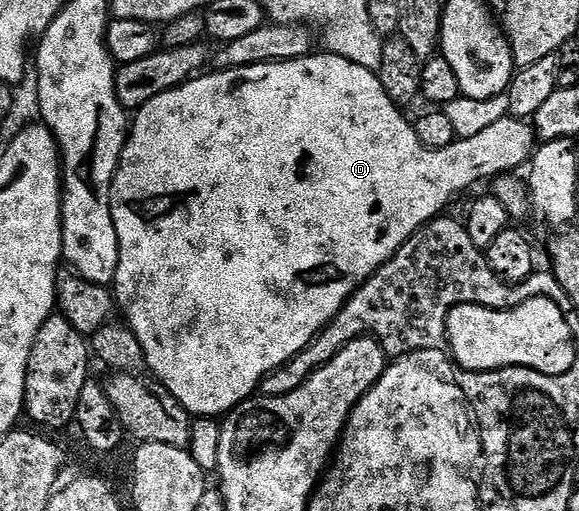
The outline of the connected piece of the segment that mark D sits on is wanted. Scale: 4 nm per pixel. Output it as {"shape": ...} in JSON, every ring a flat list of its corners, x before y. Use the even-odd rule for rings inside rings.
{"shape":[[311,53,304,56,303,59,293,59,292,61,284,61,283,63,261,63,260,65,237,67,236,69,228,69,227,71,211,70,209,73,203,73,189,79,187,83,181,83,176,89,168,89,164,93,160,93,160,97,152,97,152,101,148,101,148,105,138,108,132,122,129,124,126,144,118,162,116,177,112,181,112,193,110,194,112,221,116,221,116,237,120,241,120,265,116,265,116,277,112,284,112,294,117,306,120,308,121,314,122,311,126,314,125,322,134,330,136,337,140,341,140,345,144,349,146,367,148,371,151,371,149,374,157,382,161,383,164,389,168,389,168,393,172,393,172,397,176,397,176,401,180,401,182,408,191,417,222,417,233,411,235,407,239,407,245,399,251,398,261,388,262,382,265,381,267,375,271,375,277,367,283,367,292,357,299,355,332,322,336,317,336,313,340,313,342,306,353,297,355,289,360,285,364,285,364,281,368,281,368,277,372,277,372,273,376,273,382,268,398,252,400,245,407,243,425,223,430,223,433,219,439,218,445,212,442,210,461,191,466,191,469,187,476,186,481,179,493,181,500,175,517,172,519,170,517,167,525,168,536,150,536,136,533,126,527,120,513,117,495,121,492,125,488,125,488,129,476,133,476,137,468,137,467,139,457,138,454,140,454,143,448,145,446,148,436,149,426,147,420,137,417,136,414,123,402,116,405,115,403,108,394,103,392,97,388,97,388,93,384,93,384,85,378,79,375,72,364,69,364,65,356,65,339,55,331,55,329,53,318,54]]}

